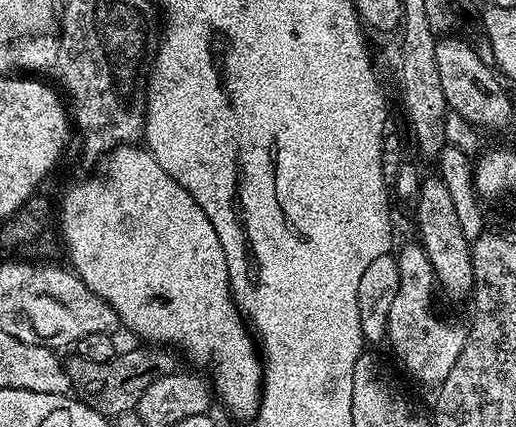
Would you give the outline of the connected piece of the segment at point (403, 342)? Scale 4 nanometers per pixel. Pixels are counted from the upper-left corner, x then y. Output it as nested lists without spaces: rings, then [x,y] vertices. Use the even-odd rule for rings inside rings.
[[[419,242],[406,244],[395,258],[398,267],[398,293],[395,294],[394,305],[390,308],[386,343],[392,346],[401,365],[418,382],[439,385],[444,382],[450,369],[454,369],[458,353],[462,353],[465,328],[436,316],[436,311],[432,308],[432,294],[438,291],[436,271]]]

